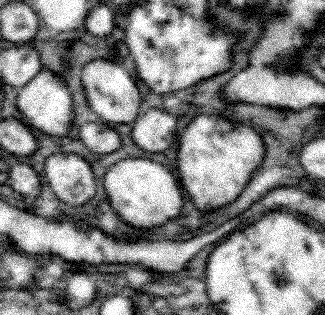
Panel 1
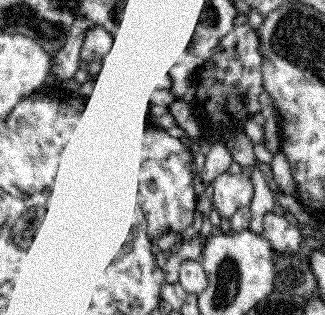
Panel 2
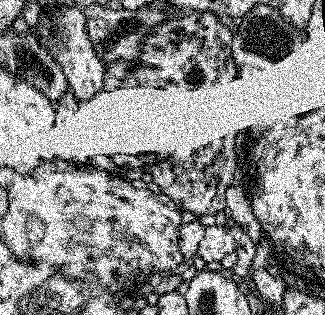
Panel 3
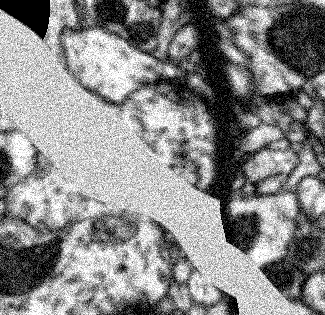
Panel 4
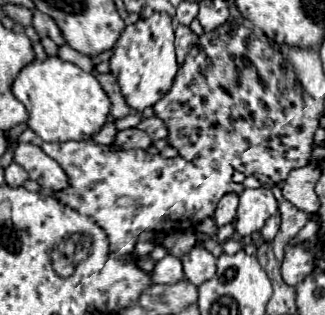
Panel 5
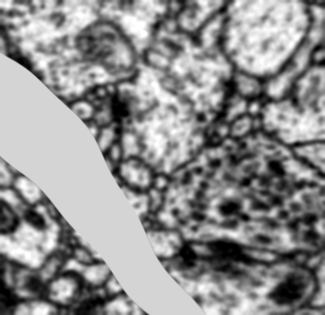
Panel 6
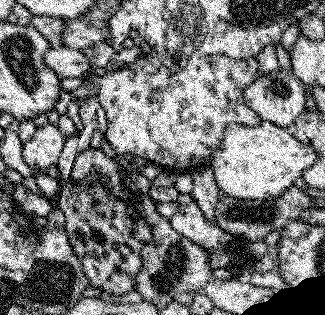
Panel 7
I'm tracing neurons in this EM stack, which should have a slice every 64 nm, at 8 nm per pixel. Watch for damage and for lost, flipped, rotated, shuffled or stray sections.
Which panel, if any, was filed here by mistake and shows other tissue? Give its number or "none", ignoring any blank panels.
1

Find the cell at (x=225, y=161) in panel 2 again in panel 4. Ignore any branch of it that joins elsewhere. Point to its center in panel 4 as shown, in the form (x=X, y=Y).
(x=262, y=137)

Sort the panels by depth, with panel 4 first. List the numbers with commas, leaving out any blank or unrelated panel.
4, 2, 7, 3, 6, 5

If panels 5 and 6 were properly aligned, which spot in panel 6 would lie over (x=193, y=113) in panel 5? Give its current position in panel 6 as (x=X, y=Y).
(x=249, y=156)

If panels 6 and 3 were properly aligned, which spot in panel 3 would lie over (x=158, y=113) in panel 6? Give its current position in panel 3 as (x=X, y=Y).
(x=133, y=237)

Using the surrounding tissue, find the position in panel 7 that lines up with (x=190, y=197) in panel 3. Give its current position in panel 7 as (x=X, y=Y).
(x=96, y=165)

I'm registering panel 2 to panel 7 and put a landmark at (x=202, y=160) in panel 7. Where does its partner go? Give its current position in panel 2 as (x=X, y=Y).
(x=41, y=94)

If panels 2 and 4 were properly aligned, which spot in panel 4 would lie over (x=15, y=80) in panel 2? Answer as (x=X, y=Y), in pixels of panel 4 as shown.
(x=120, y=72)

